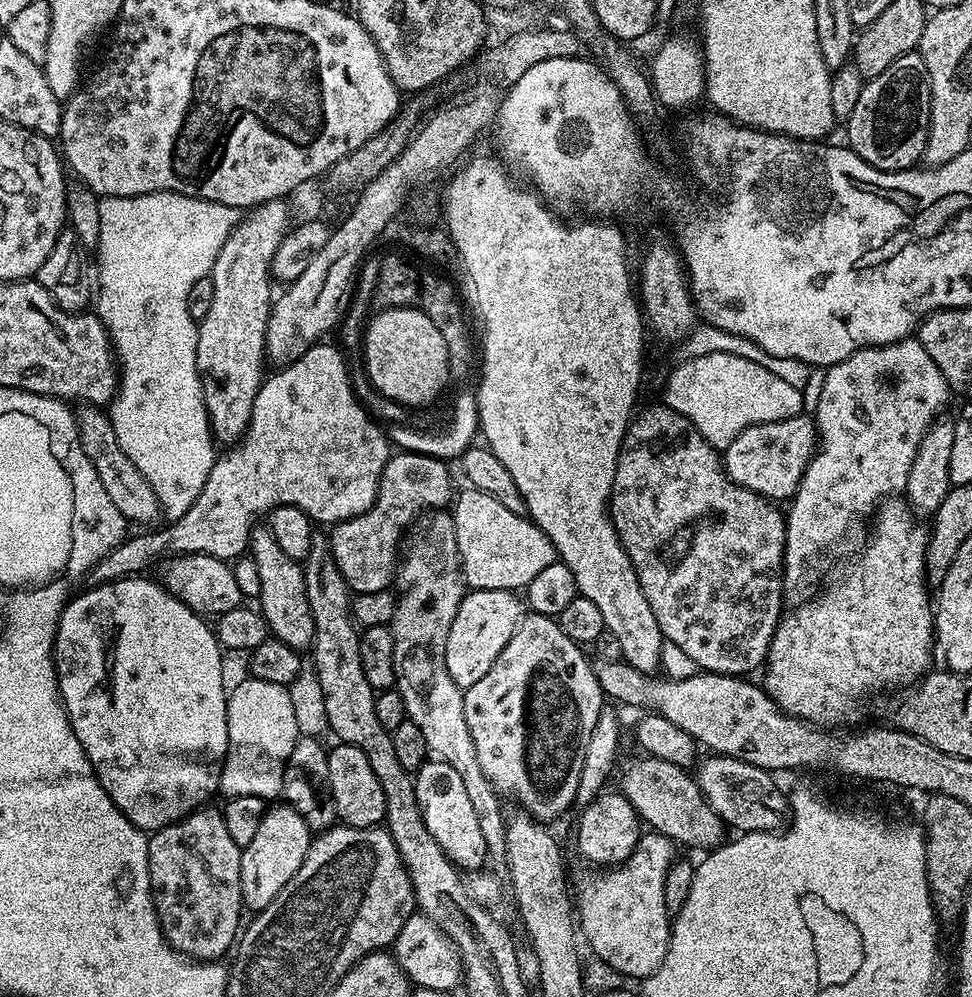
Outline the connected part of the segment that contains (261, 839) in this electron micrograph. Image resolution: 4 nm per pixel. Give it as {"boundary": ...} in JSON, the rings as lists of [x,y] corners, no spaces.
{"boundary":[[[280,802],[277,808],[269,807],[265,811],[254,838],[240,853],[240,889],[245,909],[252,908],[253,913],[258,913],[278,898],[282,886],[298,874],[313,839],[312,829],[306,826],[302,814],[298,814],[291,804]]]}

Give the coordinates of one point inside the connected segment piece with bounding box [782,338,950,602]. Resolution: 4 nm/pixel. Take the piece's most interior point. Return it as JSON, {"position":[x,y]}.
{"position":[875,407]}

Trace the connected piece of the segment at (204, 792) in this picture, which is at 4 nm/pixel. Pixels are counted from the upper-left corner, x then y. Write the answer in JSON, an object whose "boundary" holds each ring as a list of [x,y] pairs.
{"boundary":[[[134,575],[134,576],[130,576],[130,577],[127,577],[127,578],[125,578],[125,579],[122,579],[122,580],[112,580],[112,581],[110,581],[110,583],[108,583],[108,584],[100,584],[100,585],[98,585],[98,586],[97,586],[97,588],[88,588],[88,589],[87,589],[87,590],[84,590],[84,593],[82,593],[82,594],[81,594],[81,596],[78,596],[78,594],[76,594],[76,595],[73,595],[73,596],[72,596],[72,597],[71,597],[71,599],[69,599],[69,601],[68,601],[68,603],[67,603],[67,604],[65,604],[65,605],[64,605],[64,610],[63,610],[63,612],[61,612],[61,614],[60,614],[60,620],[59,620],[59,622],[57,622],[57,624],[56,624],[56,639],[55,639],[55,640],[53,640],[53,641],[52,641],[52,659],[53,659],[53,660],[55,660],[55,662],[56,662],[56,685],[57,685],[57,686],[59,686],[59,688],[60,688],[60,703],[61,703],[61,704],[63,704],[63,705],[64,705],[64,709],[65,709],[65,710],[66,710],[66,714],[67,714],[67,715],[68,715],[68,721],[69,721],[69,722],[70,722],[70,726],[71,726],[71,727],[72,727],[72,729],[73,729],[73,730],[74,730],[74,738],[78,738],[78,742],[82,742],[82,750],[86,750],[86,758],[90,758],[90,766],[91,766],[91,767],[92,767],[92,768],[93,768],[93,769],[94,769],[94,770],[95,770],[95,772],[96,772],[96,777],[97,777],[97,778],[98,778],[98,782],[99,782],[99,783],[100,783],[100,784],[101,784],[101,785],[102,785],[102,786],[103,786],[103,788],[104,788],[104,789],[105,789],[105,790],[106,790],[106,794],[110,794],[110,798],[111,798],[111,799],[112,799],[112,801],[113,801],[113,802],[114,802],[114,806],[118,806],[118,810],[122,810],[122,814],[126,814],[126,818],[130,818],[130,822],[134,822],[134,826],[138,826],[138,827],[139,827],[139,828],[142,828],[142,829],[144,829],[144,831],[145,831],[145,833],[148,833],[148,834],[151,834],[151,833],[154,833],[154,832],[157,832],[157,831],[158,831],[158,829],[159,829],[159,828],[165,828],[165,827],[166,827],[166,826],[170,826],[170,825],[171,825],[171,824],[173,824],[173,823],[174,823],[174,822],[178,822],[178,821],[179,821],[179,820],[181,820],[181,818],[182,818],[182,817],[184,817],[184,816],[189,816],[189,814],[190,814],[190,813],[191,813],[191,812],[195,812],[195,811],[196,811],[196,809],[198,809],[198,808],[203,808],[203,807],[205,807],[205,805],[207,805],[207,804],[208,804],[208,803],[209,803],[209,801],[211,801],[211,800],[208,800],[208,799],[210,799],[210,798],[211,798],[211,796],[212,796],[212,795],[214,795],[214,794],[215,794],[215,795],[217,795],[217,792],[218,792],[218,789],[219,789],[219,787],[220,787],[220,775],[221,775],[221,774],[222,774],[222,770],[223,770],[223,769],[224,769],[224,759],[225,759],[225,758],[226,758],[226,754],[227,754],[227,753],[228,753],[228,731],[227,731],[227,730],[226,730],[226,706],[227,706],[227,705],[228,705],[228,692],[227,692],[227,691],[226,691],[226,684],[225,684],[225,688],[224,688],[224,656],[225,656],[225,653],[224,653],[224,652],[223,652],[223,651],[222,651],[222,649],[221,649],[221,647],[220,647],[220,641],[219,641],[219,640],[217,640],[217,638],[216,638],[216,634],[215,634],[215,631],[214,631],[214,628],[213,628],[213,625],[212,625],[212,624],[211,624],[211,623],[209,623],[209,621],[208,621],[208,620],[207,620],[207,619],[205,619],[205,617],[203,617],[203,616],[201,616],[201,615],[200,615],[200,613],[199,613],[199,612],[196,612],[196,611],[195,611],[195,610],[193,610],[193,608],[191,608],[191,607],[190,607],[190,606],[186,606],[186,605],[185,605],[185,604],[183,604],[183,602],[182,602],[182,601],[180,601],[180,598],[179,598],[179,597],[178,597],[178,596],[175,596],[175,594],[174,594],[174,593],[172,593],[172,592],[169,592],[169,591],[168,591],[168,589],[167,589],[167,588],[165,588],[165,587],[164,587],[164,585],[163,585],[163,584],[161,584],[161,583],[159,583],[159,582],[157,582],[157,581],[156,581],[156,580],[155,580],[155,579],[152,579],[152,580],[153,580],[153,581],[152,581],[152,580],[144,580],[144,579],[148,579],[148,578],[141,578],[141,577],[140,577],[140,576],[139,576],[139,575]]]}

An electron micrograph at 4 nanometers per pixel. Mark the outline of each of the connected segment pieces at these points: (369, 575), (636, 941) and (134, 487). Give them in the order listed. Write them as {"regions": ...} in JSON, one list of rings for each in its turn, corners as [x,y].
{"regions":[[[[400,450],[389,455],[372,508],[331,529],[332,557],[353,593],[385,591],[393,583],[398,549],[406,533],[413,527],[412,519],[423,508],[440,510],[453,503],[452,476],[448,473],[447,466],[449,465],[443,459],[421,456],[414,452]]],[[[649,831],[641,835],[640,843],[622,863],[609,867],[607,870],[596,870],[593,876],[584,880],[584,889],[580,892],[580,901],[576,900],[574,912],[578,917],[578,928],[588,939],[592,947],[591,955],[602,962],[610,962],[614,970],[618,970],[621,977],[637,976],[643,978],[654,974],[666,958],[668,949],[668,934],[670,931],[670,913],[666,906],[664,891],[666,890],[666,874],[670,870],[674,859],[673,841],[659,832]]],[[[84,406],[75,413],[75,417],[80,428],[82,449],[93,463],[99,481],[102,482],[102,487],[114,506],[121,511],[128,522],[137,520],[140,526],[148,526],[151,525],[148,524],[151,520],[161,519],[160,503],[154,490],[150,490],[150,482],[146,482],[138,466],[134,466],[134,462],[130,462],[122,446],[118,446],[118,434],[114,434],[111,415],[103,407]]]]}

